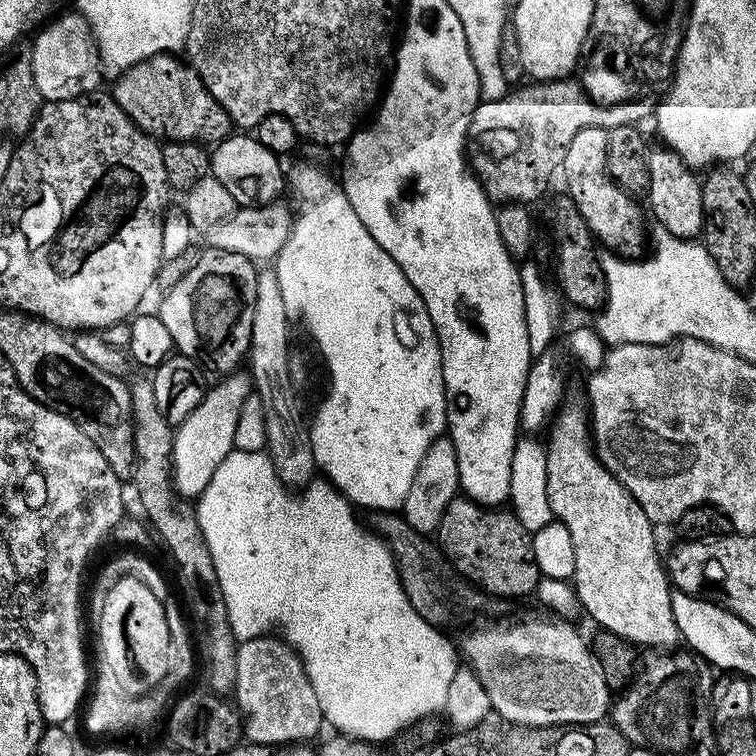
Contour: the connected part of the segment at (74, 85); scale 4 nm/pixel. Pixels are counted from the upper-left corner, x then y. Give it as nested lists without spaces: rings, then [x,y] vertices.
[[[79,14],[59,16],[45,23],[35,33],[36,40],[31,41],[34,81],[44,102],[69,100],[95,93],[99,89],[96,87],[100,84],[102,73],[100,48],[96,45],[96,35],[88,21]]]

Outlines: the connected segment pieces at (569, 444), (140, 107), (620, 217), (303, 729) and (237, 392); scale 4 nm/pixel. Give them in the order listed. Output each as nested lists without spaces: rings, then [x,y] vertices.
[[[565,403],[563,407],[556,412],[554,419],[551,421],[550,429],[552,433],[546,439],[546,492],[550,498],[550,510],[553,517],[557,521],[565,524],[566,529],[570,532],[571,541],[574,544],[574,566],[576,572],[574,575],[575,596],[581,609],[588,611],[594,619],[600,623],[599,627],[606,632],[618,634],[624,640],[629,640],[633,646],[641,646],[645,644],[648,650],[672,650],[681,643],[680,631],[674,622],[674,614],[672,613],[672,594],[673,585],[670,583],[670,577],[666,571],[665,561],[660,560],[660,552],[656,549],[656,536],[654,525],[650,518],[646,518],[646,514],[642,510],[642,506],[630,494],[630,490],[626,490],[626,486],[617,478],[610,470],[604,468],[603,462],[596,456],[594,441],[590,431],[590,416],[586,411],[585,405]]]
[[[160,53],[115,77],[110,95],[144,133],[158,140],[203,142],[212,146],[233,135],[228,112],[206,90],[196,69],[173,53]]]
[[[587,128],[580,130],[570,150],[566,150],[562,177],[568,183],[566,194],[578,206],[582,218],[601,245],[606,244],[613,253],[632,258],[644,244],[644,228],[640,225],[640,208],[633,197],[616,185],[608,172],[607,128]]]
[[[257,636],[236,649],[234,700],[241,712],[242,730],[251,744],[271,747],[308,742],[324,726],[318,696],[295,649],[286,640],[274,637]]]
[[[237,370],[225,375],[216,385],[207,389],[204,400],[178,425],[172,442],[172,483],[185,498],[199,498],[214,478],[214,470],[232,451],[234,429],[238,426],[238,414],[242,414],[242,402],[253,395],[252,377],[247,371]]]

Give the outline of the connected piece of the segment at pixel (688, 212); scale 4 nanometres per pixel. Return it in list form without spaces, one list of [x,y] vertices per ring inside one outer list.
[[[667,146],[653,147],[648,154],[650,186],[646,193],[652,216],[663,231],[683,240],[696,240],[704,231],[704,207],[702,206],[702,180],[677,152]]]

